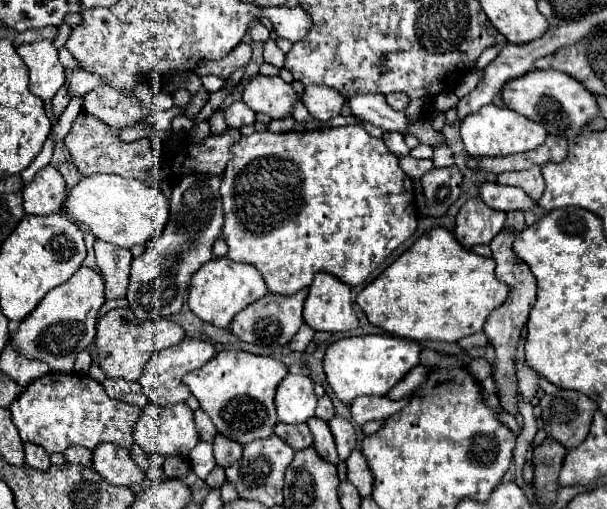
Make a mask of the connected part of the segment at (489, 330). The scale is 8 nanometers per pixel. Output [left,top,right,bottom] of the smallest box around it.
[484,230,536,414]

